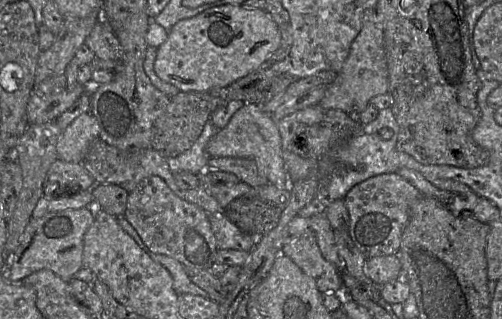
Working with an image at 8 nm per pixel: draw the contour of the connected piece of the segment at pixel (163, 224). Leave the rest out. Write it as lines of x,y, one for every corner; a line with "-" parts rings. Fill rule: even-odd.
161,177
145,178
129,193
124,215
153,253
174,258
188,270
210,271
215,263
218,248
208,213
174,194

